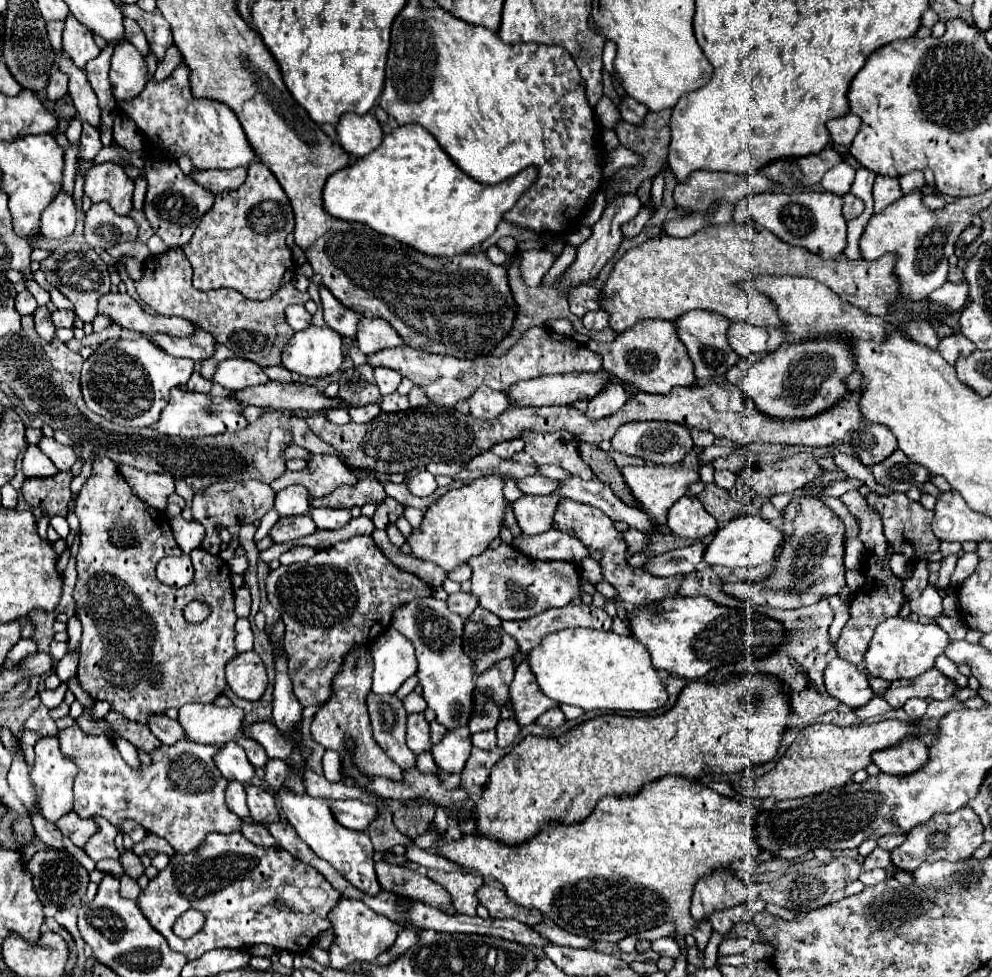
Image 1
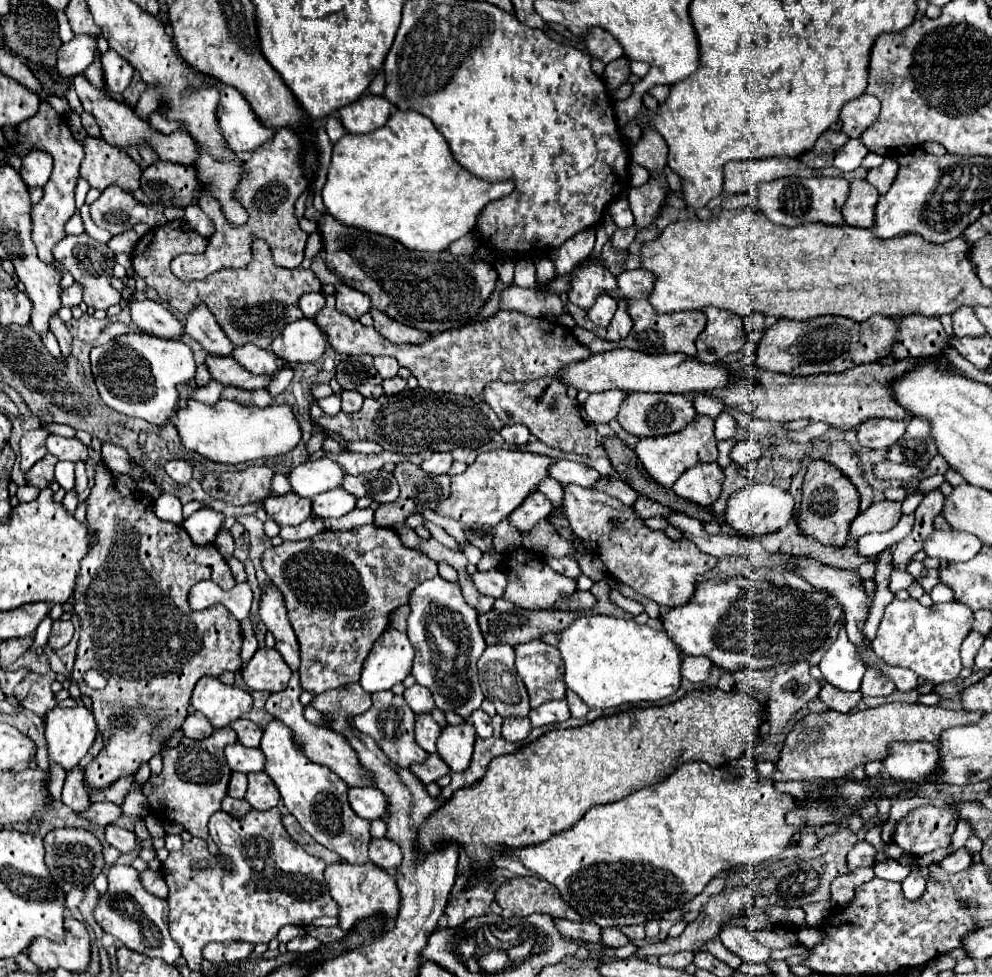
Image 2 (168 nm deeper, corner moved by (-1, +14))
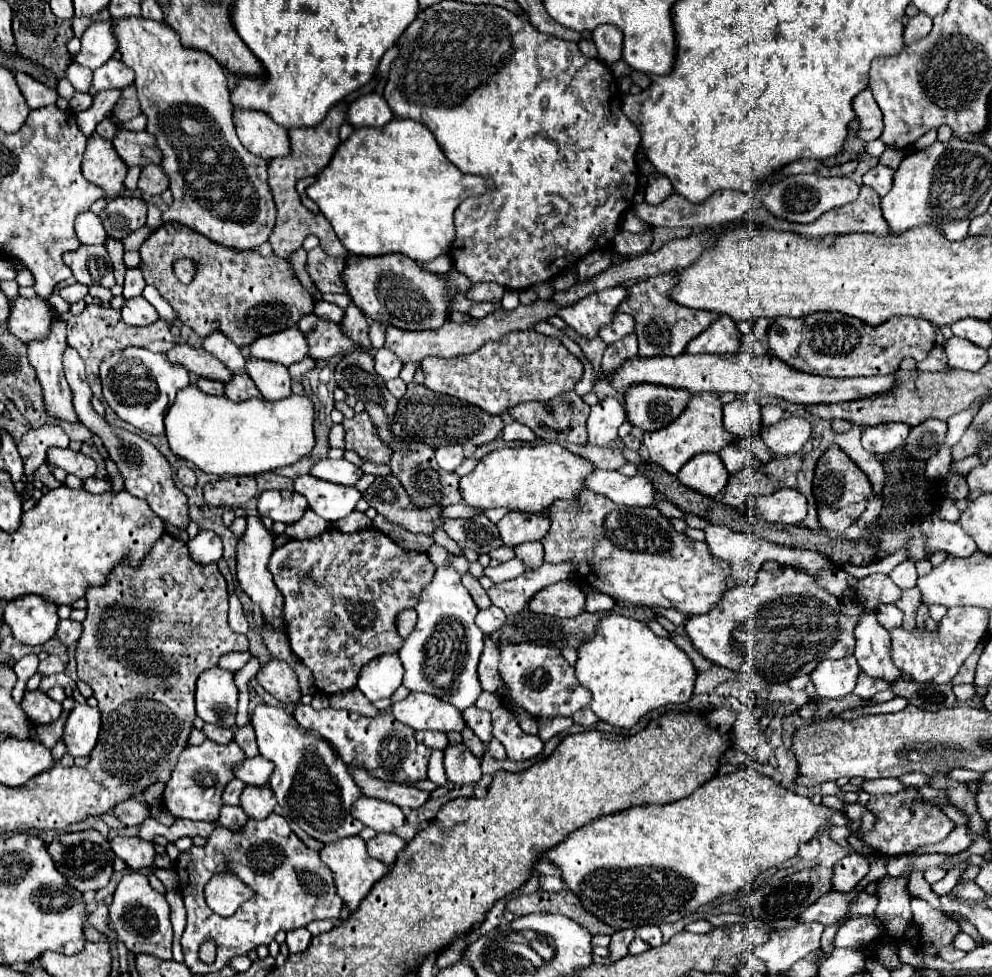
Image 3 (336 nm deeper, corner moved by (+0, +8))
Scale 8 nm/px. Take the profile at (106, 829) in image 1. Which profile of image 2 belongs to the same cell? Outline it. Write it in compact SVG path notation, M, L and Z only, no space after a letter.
M109 824L109 826L105 826L105 838L107 838L107 842L113 846L113 848L117 848L119 852L131 852L133 848L135 848L135 844L137 844L137 838L135 838L135 834L131 832L131 830L127 830L127 828L121 828L121 826L117 826L117 824Z

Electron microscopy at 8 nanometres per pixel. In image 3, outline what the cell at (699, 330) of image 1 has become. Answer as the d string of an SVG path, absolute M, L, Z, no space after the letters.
M722 316L710 328L700 332L686 348L688 354L736 354L742 344L742 334L732 318Z

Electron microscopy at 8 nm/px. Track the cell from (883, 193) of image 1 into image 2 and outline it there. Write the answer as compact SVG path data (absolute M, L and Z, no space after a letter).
M885 158L885 162L883 162L879 168L869 170L869 174L867 174L867 182L871 182L871 184L879 190L879 194L885 194L885 192L891 188L891 184L895 182L897 172L899 172L899 164L897 164L897 160L893 160L893 158Z

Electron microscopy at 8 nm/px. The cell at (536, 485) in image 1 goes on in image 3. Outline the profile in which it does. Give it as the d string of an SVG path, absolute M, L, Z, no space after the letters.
M594 470L588 476L586 486L596 494L604 494L604 496L612 498L616 504L654 506L658 502L658 494L652 486L652 480L644 474L630 478L620 472Z

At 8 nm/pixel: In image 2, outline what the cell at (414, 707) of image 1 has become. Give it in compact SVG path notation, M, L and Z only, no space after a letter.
M413 684L411 688L405 690L405 702L411 706L411 710L415 714L421 714L421 712L431 712L435 708L433 704L433 696L429 692L429 688L423 688L419 684Z

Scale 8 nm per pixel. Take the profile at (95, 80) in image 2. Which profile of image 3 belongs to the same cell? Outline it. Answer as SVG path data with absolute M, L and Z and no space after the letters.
M74 62L70 64L70 68L66 70L66 78L72 82L72 86L80 92L88 92L88 88L92 86L92 70L80 70L80 66Z

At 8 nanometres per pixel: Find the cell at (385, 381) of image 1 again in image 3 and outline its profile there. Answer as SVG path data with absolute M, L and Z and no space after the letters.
M382 348L374 354L376 360L376 372L384 378L384 380L392 380L398 378L400 370L402 370L402 362L396 358L396 354L392 354L388 348Z

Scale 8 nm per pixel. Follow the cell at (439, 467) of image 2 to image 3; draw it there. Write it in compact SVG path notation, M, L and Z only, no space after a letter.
M460 444L456 446L438 446L436 448L436 462L442 470L456 470L464 460L464 450Z

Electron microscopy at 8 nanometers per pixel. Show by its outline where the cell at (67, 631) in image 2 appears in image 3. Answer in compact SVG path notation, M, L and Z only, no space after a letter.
M68 618L68 620L62 620L62 622L58 624L56 636L58 636L66 646L72 646L74 642L78 642L80 634L82 634L82 624L80 624L80 622L74 622L74 620Z

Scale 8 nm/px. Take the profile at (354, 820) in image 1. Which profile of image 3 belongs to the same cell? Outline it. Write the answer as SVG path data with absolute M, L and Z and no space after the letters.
M362 796L360 800L354 802L352 816L376 832L388 832L388 834L392 834L398 826L406 822L406 816L398 806L368 796Z

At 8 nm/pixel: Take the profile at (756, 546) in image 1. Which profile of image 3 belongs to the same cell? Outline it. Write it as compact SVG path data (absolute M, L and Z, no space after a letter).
M782 486L768 496L756 498L754 512L766 522L800 524L806 518L808 504L806 504L806 496L800 494L796 488Z

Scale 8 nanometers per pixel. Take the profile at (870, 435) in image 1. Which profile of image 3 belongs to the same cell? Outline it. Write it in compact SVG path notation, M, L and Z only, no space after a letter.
M886 422L886 424L868 426L862 432L862 446L864 450L872 454L888 454L904 444L908 432L910 432L910 426L902 422L896 422L896 424Z

